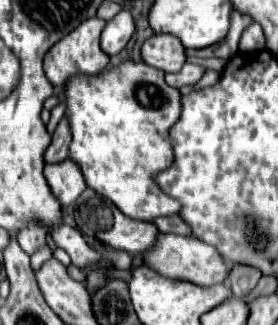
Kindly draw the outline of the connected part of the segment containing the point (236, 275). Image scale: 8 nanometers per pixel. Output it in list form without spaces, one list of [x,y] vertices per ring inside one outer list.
[[[232,265],[232,267],[234,269],[230,271],[230,279],[228,279],[232,283],[230,289],[236,297],[244,297],[248,291],[252,291],[258,285],[262,273],[250,265]]]

